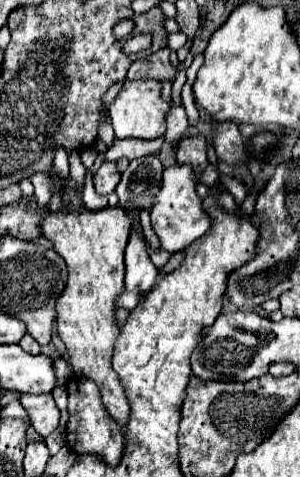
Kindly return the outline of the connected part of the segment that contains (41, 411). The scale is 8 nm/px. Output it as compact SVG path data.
M24 393L20 397L24 409L30 415L30 421L36 429L36 433L40 433L42 437L50 435L56 427L58 427L58 419L60 419L60 409L54 403L52 393L42 393L42 395L30 395Z

